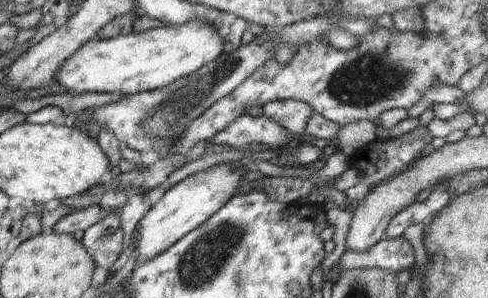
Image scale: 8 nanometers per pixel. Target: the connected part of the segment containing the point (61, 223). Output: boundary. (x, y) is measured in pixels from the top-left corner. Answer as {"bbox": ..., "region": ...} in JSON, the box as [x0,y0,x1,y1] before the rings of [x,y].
{"bbox":[53,204,120,235],"region":[[[90,204],[83,209],[73,211],[70,214],[65,214],[54,225],[53,232],[55,234],[69,234],[73,235],[76,230],[85,230],[87,227],[97,224],[105,215],[112,215],[119,213],[120,209],[108,210],[101,207],[101,205]]]}

